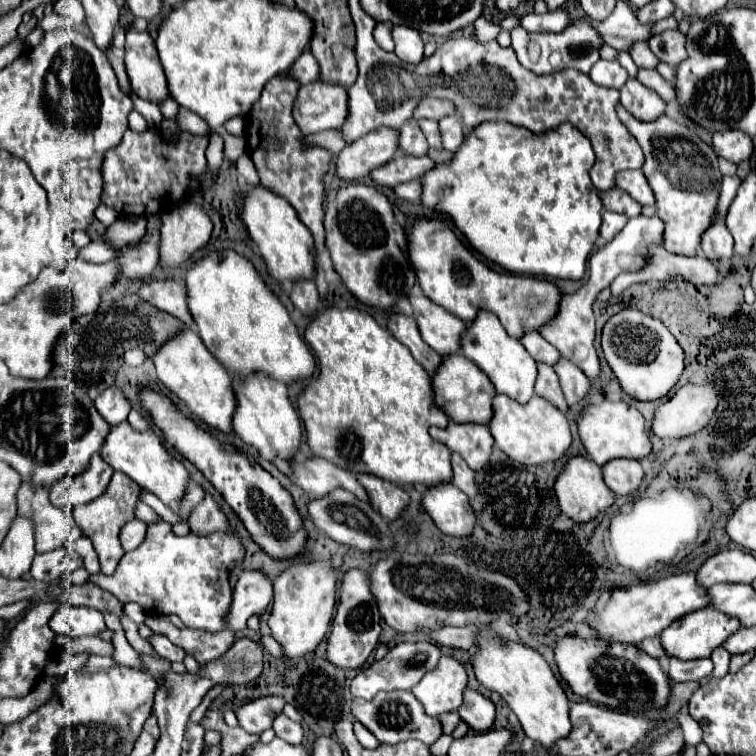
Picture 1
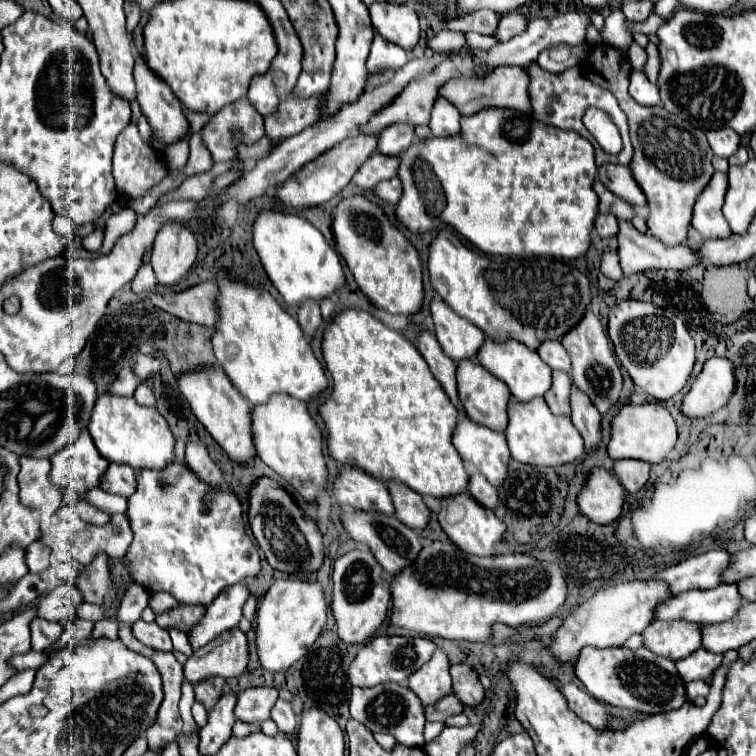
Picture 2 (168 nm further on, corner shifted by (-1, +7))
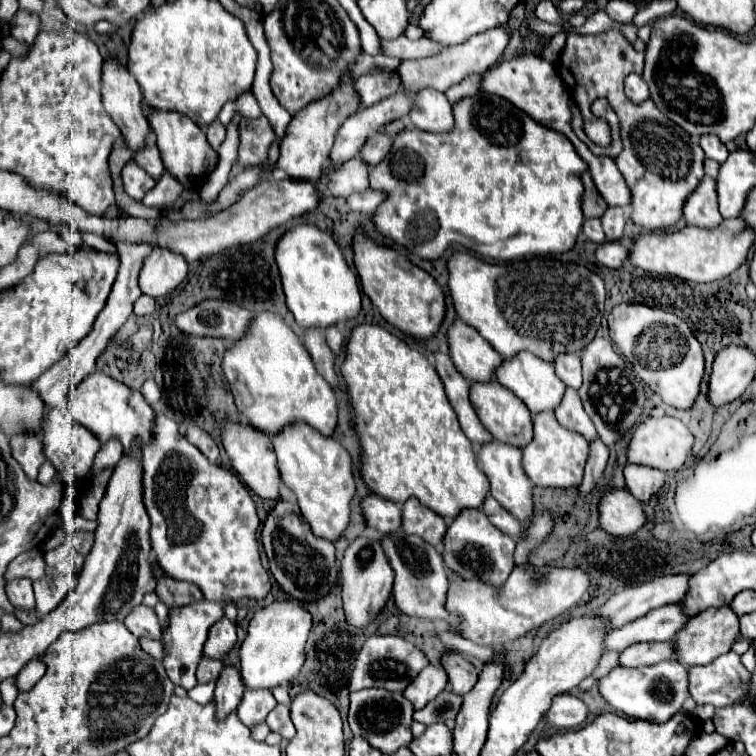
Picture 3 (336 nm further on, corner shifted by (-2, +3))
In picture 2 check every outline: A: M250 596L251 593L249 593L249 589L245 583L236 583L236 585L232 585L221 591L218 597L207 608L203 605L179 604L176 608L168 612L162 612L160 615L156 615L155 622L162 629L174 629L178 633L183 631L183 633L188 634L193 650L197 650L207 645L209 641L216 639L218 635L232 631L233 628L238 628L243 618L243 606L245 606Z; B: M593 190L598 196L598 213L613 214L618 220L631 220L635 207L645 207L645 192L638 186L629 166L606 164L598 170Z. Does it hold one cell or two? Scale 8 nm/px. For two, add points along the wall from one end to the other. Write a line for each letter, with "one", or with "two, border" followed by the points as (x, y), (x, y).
A: two, border (206, 608), (200, 620), (188, 634)
B: two, border (597, 176), (612, 192), (624, 198), (632, 206)

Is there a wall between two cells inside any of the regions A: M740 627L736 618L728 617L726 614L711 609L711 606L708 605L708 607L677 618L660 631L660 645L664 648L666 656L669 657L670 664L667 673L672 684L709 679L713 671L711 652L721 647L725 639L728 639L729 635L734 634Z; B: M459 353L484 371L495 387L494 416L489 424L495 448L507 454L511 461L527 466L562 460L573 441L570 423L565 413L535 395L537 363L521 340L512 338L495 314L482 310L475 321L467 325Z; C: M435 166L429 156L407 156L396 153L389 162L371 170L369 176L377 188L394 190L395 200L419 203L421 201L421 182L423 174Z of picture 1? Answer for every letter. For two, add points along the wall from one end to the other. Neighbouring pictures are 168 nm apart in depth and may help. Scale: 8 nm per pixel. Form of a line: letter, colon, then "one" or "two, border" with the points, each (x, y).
A: two, border (669, 658), (689, 659), (709, 658)
B: two, border (496, 393), (503, 393), (520, 403), (526, 403), (534, 394)
C: two, border (418, 179), (403, 181), (398, 183), (393, 189)

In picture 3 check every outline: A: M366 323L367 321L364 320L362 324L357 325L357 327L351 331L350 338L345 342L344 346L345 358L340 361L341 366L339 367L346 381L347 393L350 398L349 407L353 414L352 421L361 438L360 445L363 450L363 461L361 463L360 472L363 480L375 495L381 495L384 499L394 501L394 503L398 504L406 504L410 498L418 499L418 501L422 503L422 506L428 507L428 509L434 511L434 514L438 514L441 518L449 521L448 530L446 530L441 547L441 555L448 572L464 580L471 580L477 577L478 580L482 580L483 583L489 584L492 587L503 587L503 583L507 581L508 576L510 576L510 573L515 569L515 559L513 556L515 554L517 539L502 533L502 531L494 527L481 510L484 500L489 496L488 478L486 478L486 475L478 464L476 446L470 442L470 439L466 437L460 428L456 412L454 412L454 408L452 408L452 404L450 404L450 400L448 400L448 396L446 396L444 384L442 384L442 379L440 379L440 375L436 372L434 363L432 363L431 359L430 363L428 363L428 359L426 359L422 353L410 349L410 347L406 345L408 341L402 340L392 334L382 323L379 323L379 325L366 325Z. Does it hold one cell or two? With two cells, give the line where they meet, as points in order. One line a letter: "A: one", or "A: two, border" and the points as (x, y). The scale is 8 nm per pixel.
A: two, border (480, 510), (464, 508), (449, 521)

